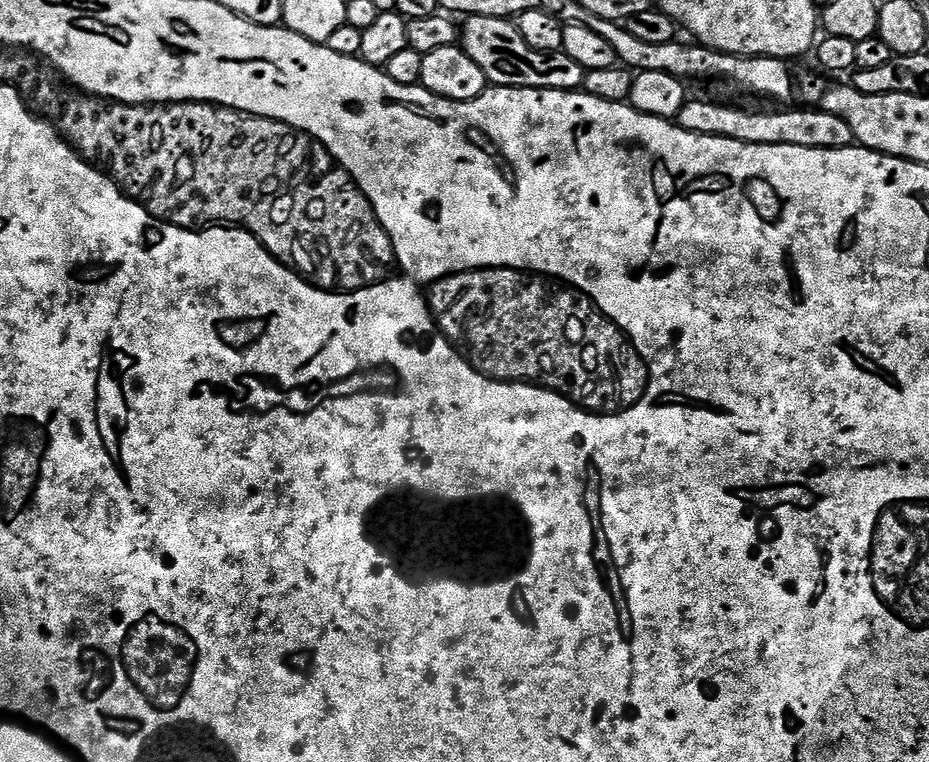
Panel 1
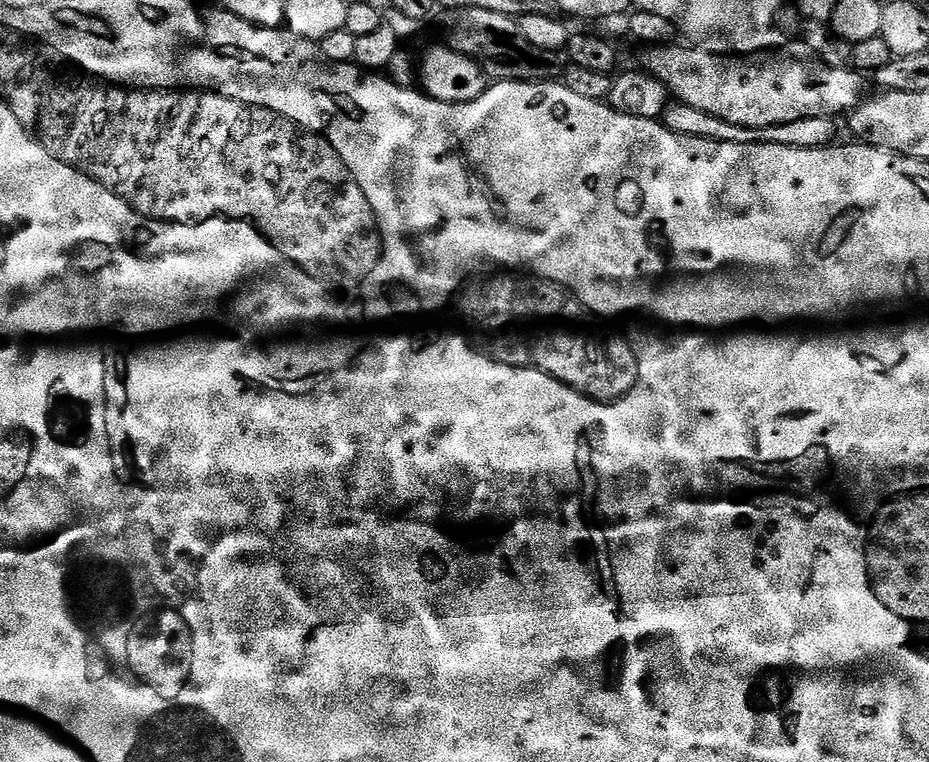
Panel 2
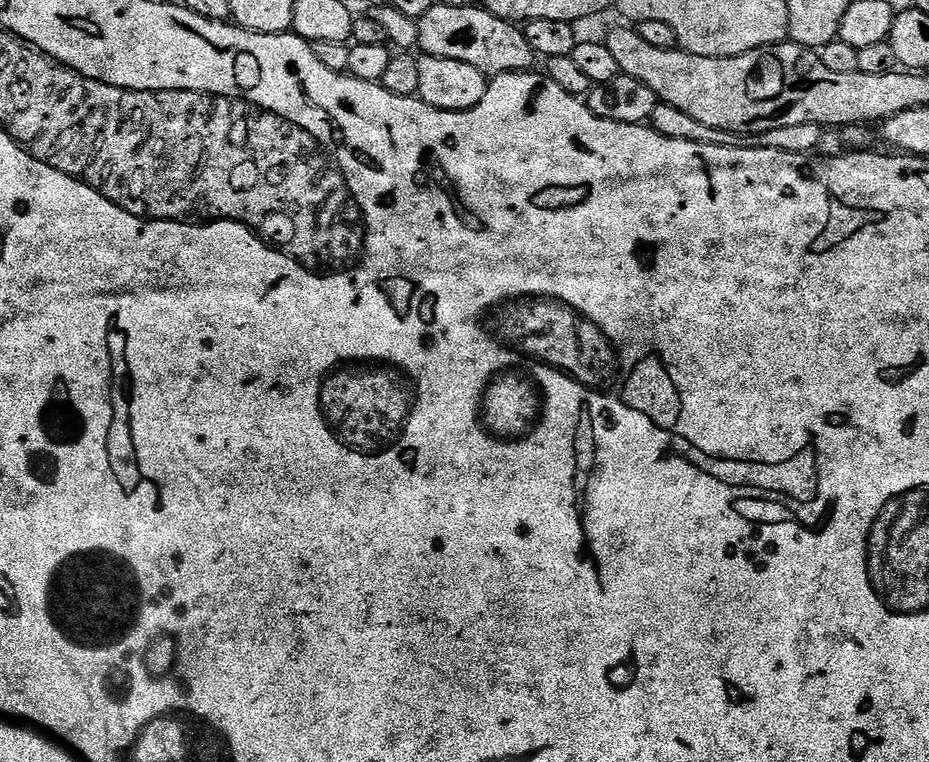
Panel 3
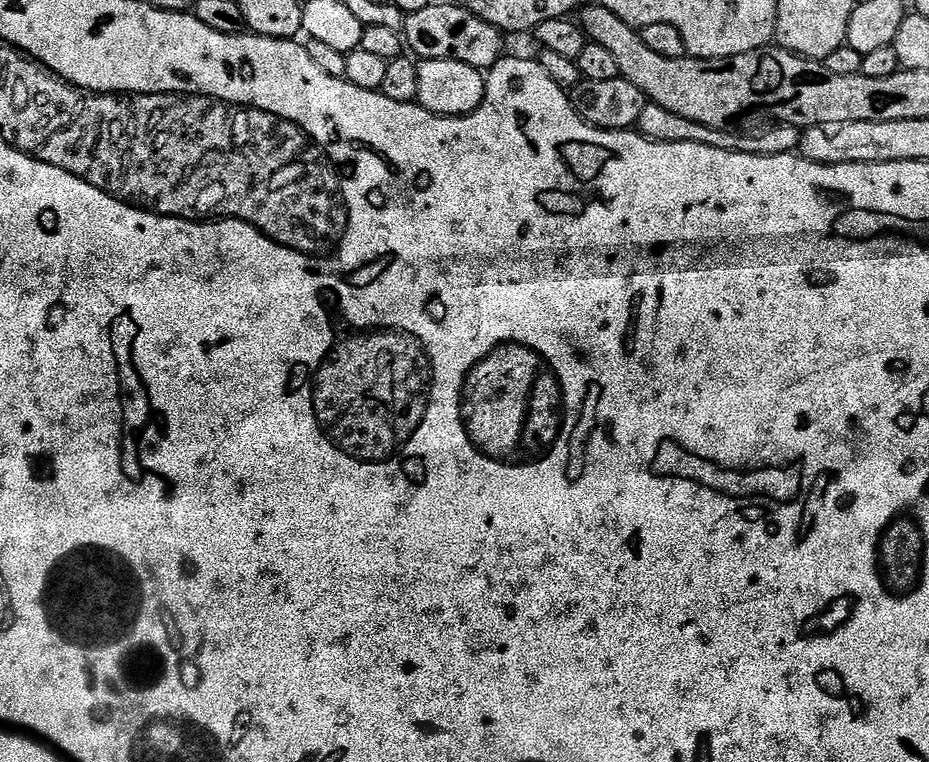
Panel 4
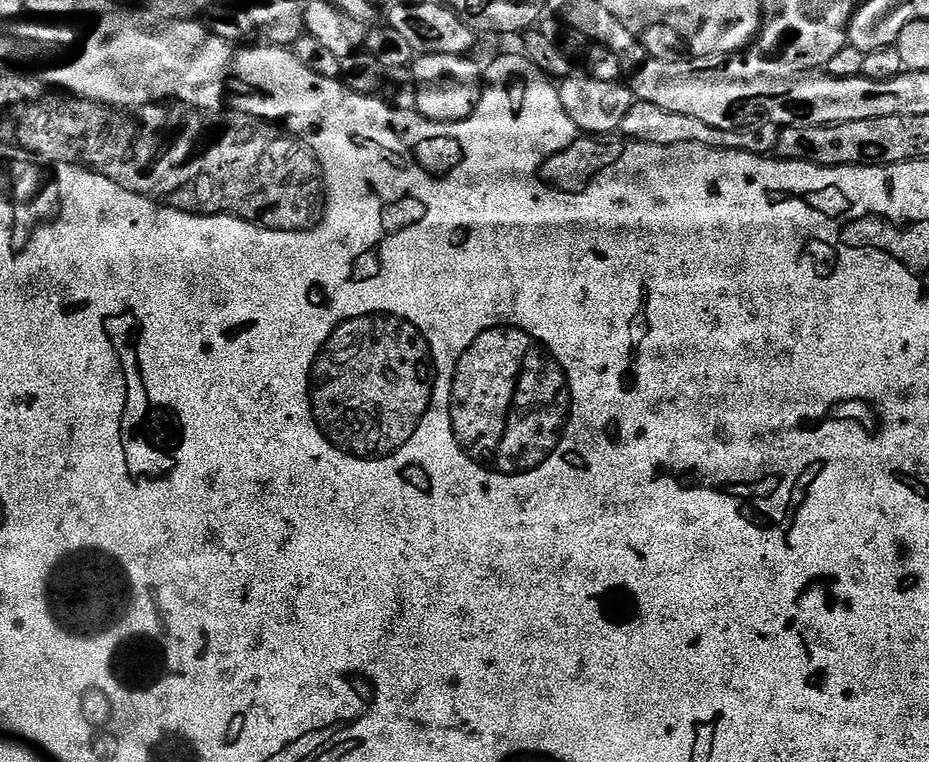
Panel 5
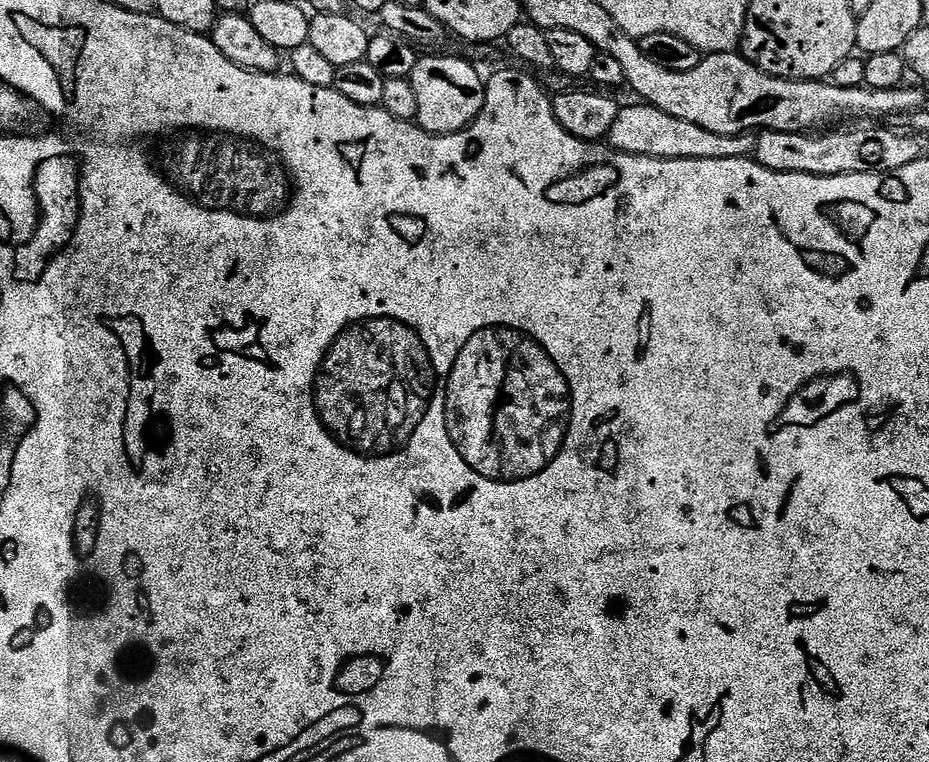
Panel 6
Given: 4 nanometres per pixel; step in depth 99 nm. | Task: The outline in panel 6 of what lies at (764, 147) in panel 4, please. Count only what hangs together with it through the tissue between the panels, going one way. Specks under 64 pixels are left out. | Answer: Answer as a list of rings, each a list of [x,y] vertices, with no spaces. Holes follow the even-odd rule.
[[[635,103],[629,108],[628,105],[621,107],[618,118],[614,118],[614,124],[608,130],[607,143],[618,152],[663,160],[713,160],[753,155],[756,136],[752,132],[741,132],[739,136],[714,134],[710,130],[702,130],[702,126],[694,126],[694,122],[682,122],[682,118],[674,118],[649,104]]]

